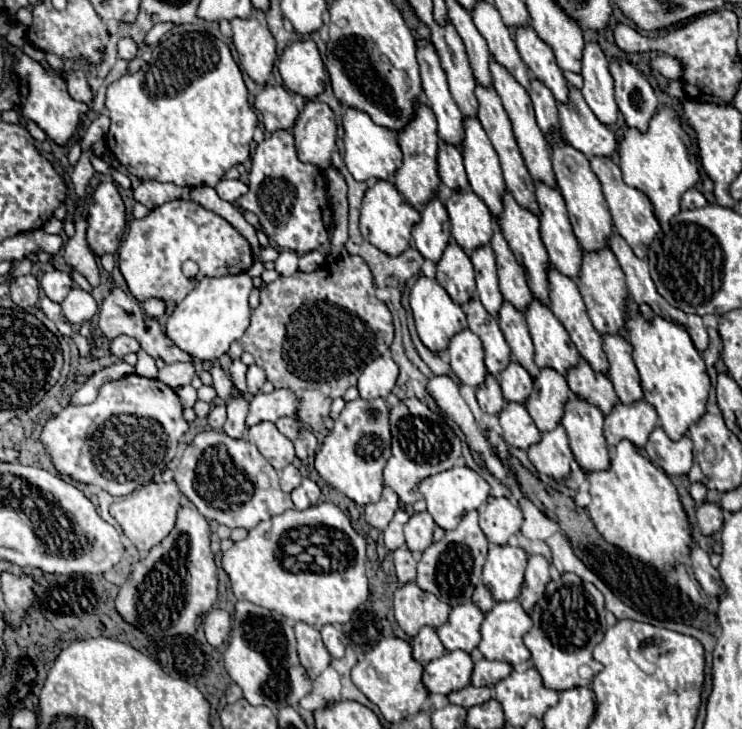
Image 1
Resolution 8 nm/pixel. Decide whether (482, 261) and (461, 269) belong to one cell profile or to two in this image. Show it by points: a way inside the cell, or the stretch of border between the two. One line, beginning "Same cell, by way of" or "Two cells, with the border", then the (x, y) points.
Two cells, with the border (470, 254), (471, 263), (473, 264), (475, 270), (477, 297)

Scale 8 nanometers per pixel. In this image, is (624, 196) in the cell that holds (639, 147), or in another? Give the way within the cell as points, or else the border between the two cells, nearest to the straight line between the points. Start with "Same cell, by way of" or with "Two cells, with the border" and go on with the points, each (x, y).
Two cells, with the border (616, 159), (622, 171), (623, 181), (629, 187), (642, 191), (649, 198), (655, 212), (655, 217), (657, 217), (662, 226)

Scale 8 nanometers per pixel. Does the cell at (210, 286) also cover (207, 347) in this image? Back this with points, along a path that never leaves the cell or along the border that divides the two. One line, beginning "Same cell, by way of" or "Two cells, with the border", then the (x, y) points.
Same cell, by way of (210, 317)

